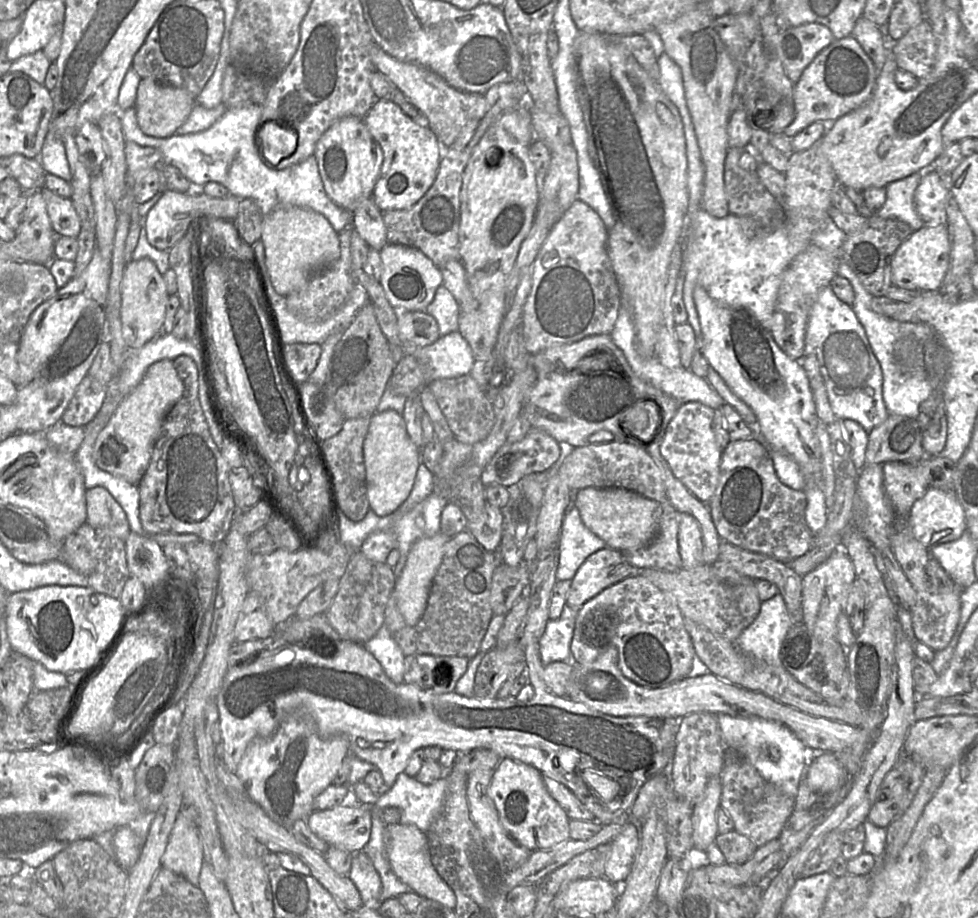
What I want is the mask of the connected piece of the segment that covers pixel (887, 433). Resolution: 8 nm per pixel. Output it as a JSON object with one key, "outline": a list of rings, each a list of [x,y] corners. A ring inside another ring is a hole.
{"outline":[[[888,415],[887,419],[868,434],[865,466],[887,462],[919,462],[925,451],[918,420]]]}

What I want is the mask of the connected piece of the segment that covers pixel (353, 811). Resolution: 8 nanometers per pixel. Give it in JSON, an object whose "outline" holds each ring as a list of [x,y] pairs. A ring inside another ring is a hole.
{"outline":[[[371,804],[338,805],[311,812],[306,818],[310,830],[339,849],[352,853],[363,850],[370,838]]]}

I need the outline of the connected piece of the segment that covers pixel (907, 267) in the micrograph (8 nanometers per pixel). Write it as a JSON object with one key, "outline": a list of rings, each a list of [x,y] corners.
{"outline":[[[923,225],[906,238],[890,262],[890,283],[910,291],[934,291],[941,287],[949,267],[949,243],[945,225]]]}

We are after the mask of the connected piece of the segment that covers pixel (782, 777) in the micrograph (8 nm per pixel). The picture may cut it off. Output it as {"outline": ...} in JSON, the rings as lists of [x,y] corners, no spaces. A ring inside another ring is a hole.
{"outline":[[[723,713],[716,716],[726,747],[738,751],[766,781],[795,798],[806,770],[804,743],[788,727],[776,721],[756,716],[733,717]]]}

